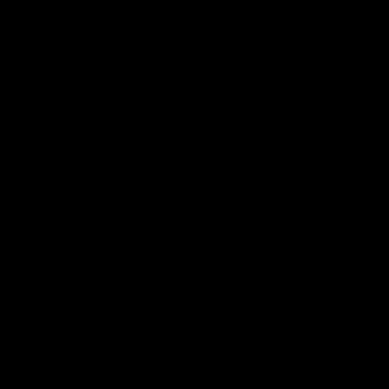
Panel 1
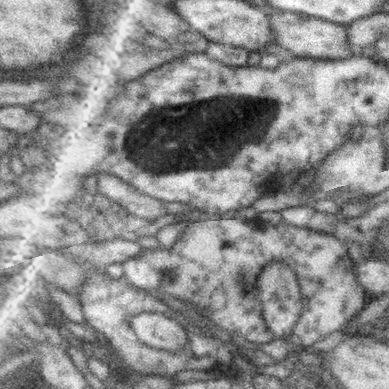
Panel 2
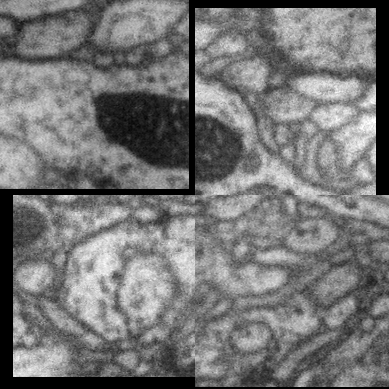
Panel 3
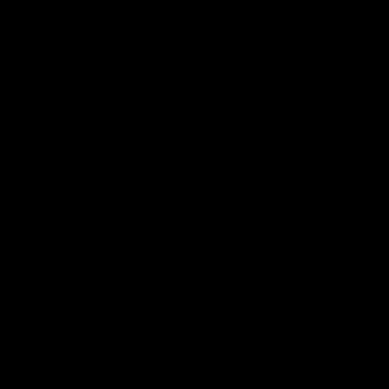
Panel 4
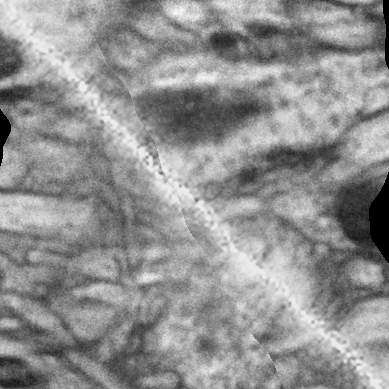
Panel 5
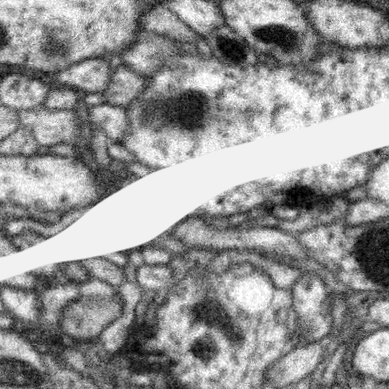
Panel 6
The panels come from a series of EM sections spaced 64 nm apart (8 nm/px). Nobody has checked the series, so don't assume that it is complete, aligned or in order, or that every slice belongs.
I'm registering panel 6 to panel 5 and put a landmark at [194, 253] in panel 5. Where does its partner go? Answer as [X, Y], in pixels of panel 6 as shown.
[189, 257]

